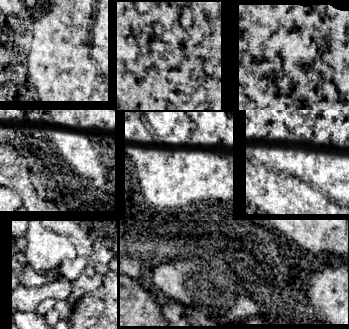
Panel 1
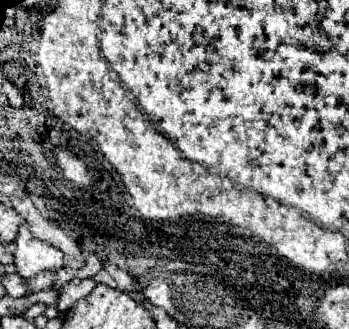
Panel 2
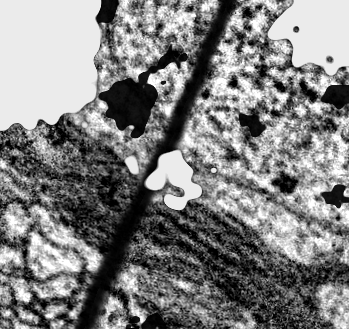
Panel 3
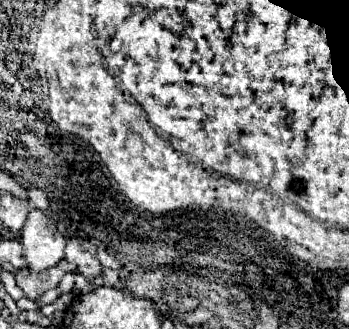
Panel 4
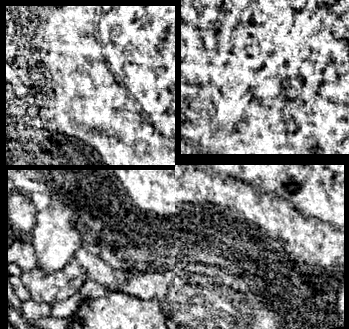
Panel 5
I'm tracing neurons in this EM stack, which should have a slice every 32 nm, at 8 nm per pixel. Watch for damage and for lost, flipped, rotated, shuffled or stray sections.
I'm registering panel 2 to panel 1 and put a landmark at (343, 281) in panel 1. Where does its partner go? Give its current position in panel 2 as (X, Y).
(343, 300)

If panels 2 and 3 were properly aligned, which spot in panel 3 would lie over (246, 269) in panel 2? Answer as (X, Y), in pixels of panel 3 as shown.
(233, 264)

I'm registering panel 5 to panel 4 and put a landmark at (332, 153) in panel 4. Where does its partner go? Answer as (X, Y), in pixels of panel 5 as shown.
(338, 142)

